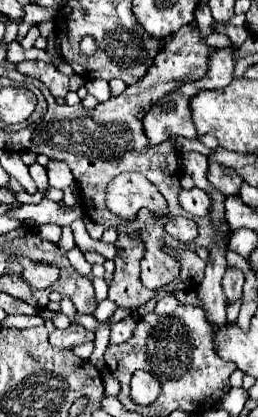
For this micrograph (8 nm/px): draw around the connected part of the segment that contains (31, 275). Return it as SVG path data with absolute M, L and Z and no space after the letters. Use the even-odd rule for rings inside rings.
M18 257L18 261L24 267L24 279L34 287L34 289L46 289L58 279L58 267L42 261L32 261L28 257Z

